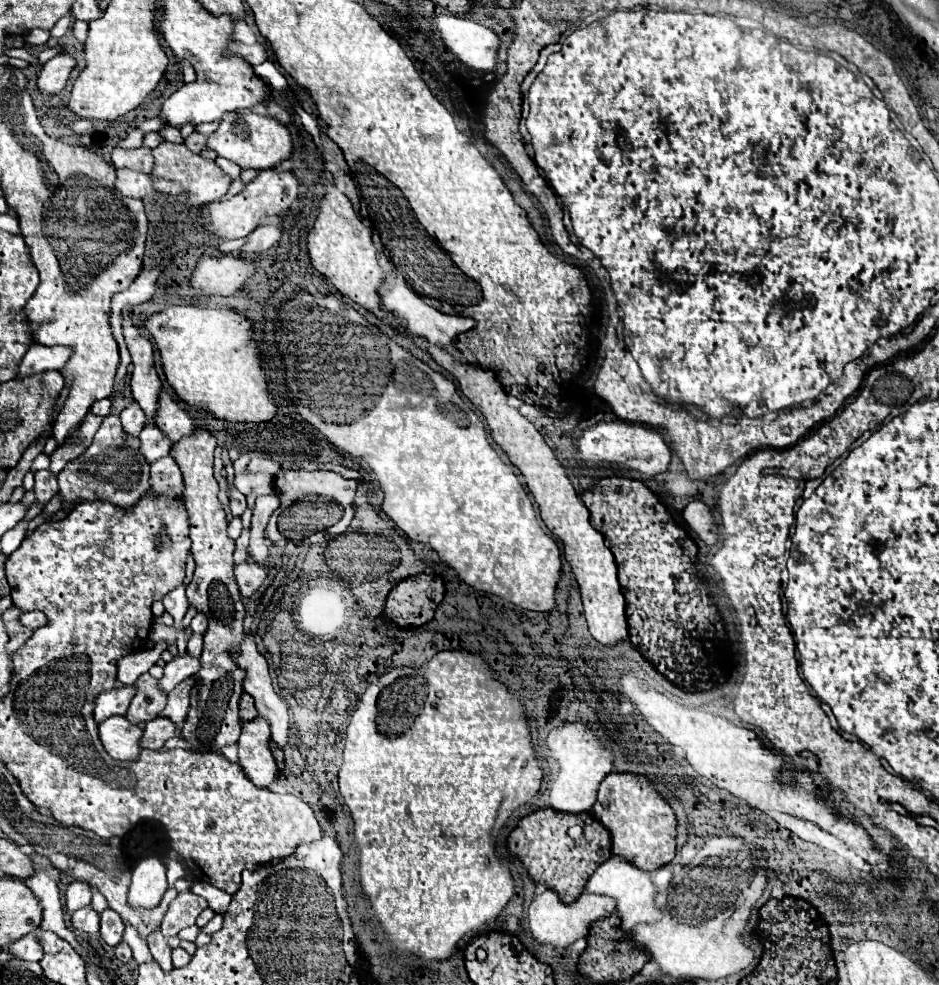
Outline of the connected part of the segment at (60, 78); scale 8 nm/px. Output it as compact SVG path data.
M58 54L52 60L48 60L38 74L38 80L36 80L38 90L42 94L50 94L50 96L58 94L66 86L66 80L68 80L74 64L76 64L74 58L68 54Z

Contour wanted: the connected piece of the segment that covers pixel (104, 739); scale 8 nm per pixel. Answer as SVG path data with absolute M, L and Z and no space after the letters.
M114 716L98 724L98 736L106 752L116 760L136 760L140 746L138 740L142 730L130 724L124 716Z

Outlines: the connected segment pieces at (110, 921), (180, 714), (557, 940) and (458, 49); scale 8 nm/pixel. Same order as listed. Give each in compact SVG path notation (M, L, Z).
M106 908L100 914L100 936L102 936L102 940L108 946L116 946L122 940L122 932L124 932L122 918L114 910Z
M192 678L180 682L180 684L168 694L168 704L166 704L166 708L162 710L162 714L160 714L160 716L164 716L164 718L170 718L178 728L182 726L182 722L184 722L184 718L186 718L186 712L188 712L188 704L190 704L188 694L190 694L190 688L192 688L192 686L194 686L194 680L192 680Z
M542 890L532 900L532 904L528 908L528 926L530 926L532 938L538 944L550 944L556 948L566 948L572 942L576 942L578 938L586 938L590 924L600 920L600 918L610 916L614 912L614 908L616 908L616 902L608 896L596 896L596 894L584 892L576 902L562 904L554 890Z
M434 14L438 36L448 52L476 70L496 70L500 38L490 28L452 14Z

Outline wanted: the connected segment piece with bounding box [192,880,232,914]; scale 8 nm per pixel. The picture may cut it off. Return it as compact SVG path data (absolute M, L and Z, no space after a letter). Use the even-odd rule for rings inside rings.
M196 880L192 884L192 892L198 894L198 896L202 896L202 898L206 898L208 900L208 906L214 912L220 912L220 914L224 914L228 910L228 904L232 900L232 896L226 894L224 890L218 890L216 886L212 886L208 882L200 882L200 880Z

